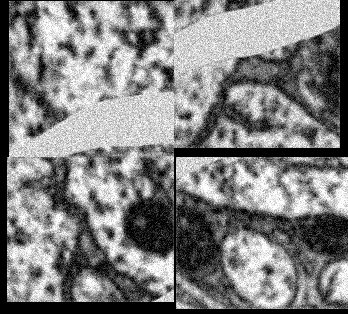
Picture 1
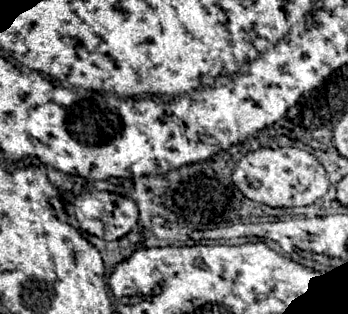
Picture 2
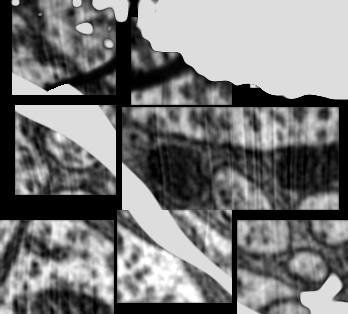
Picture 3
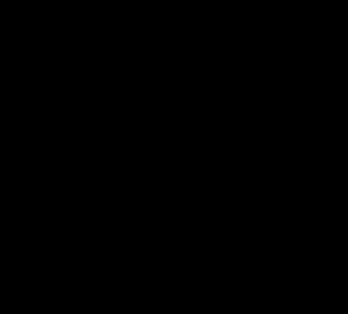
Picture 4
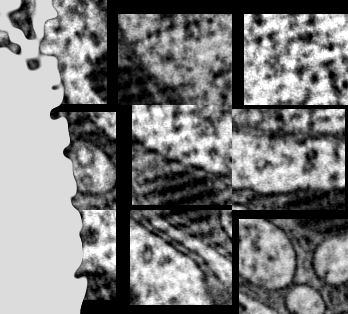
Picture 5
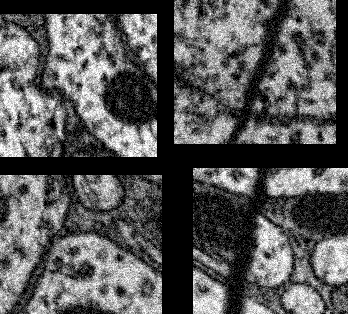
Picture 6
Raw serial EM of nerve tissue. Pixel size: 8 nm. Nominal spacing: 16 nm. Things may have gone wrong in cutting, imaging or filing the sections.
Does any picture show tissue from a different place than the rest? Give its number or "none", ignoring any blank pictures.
none

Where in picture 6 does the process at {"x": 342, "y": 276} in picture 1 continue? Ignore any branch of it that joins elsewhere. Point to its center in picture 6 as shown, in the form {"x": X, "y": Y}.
{"x": 340, "y": 260}

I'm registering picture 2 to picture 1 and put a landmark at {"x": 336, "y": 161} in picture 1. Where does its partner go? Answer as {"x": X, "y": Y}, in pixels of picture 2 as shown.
{"x": 263, "y": 41}

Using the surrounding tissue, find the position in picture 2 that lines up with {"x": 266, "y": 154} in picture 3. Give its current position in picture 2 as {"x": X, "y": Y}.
{"x": 280, "y": 119}

